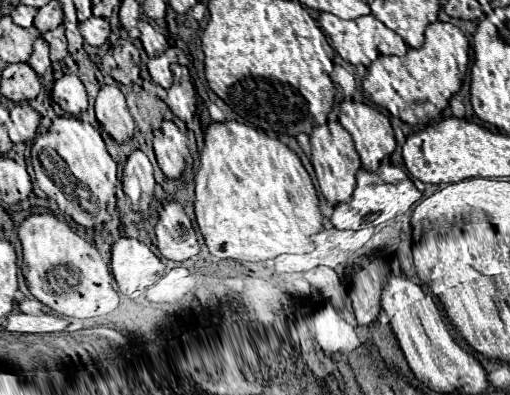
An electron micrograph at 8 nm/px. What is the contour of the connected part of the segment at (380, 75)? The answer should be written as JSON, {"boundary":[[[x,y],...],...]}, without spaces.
{"boundary":[[[433,22],[425,30],[425,44],[421,48],[409,48],[405,56],[379,56],[367,68],[367,76],[363,78],[363,96],[377,104],[379,108],[387,108],[393,116],[399,116],[403,122],[412,125],[426,125],[440,116],[451,96],[459,92],[461,80],[469,62],[469,42],[465,34],[449,24],[449,22]]]}

